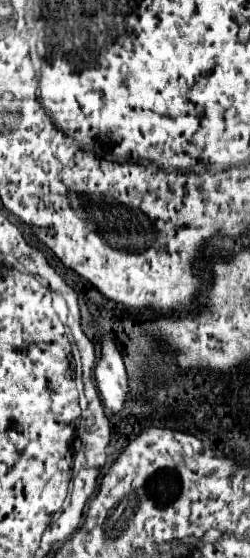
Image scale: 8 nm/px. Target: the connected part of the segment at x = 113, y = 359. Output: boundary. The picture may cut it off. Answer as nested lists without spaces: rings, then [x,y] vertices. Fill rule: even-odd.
[[[102,335],[102,359],[94,369],[94,377],[104,407],[112,413],[120,413],[128,395],[128,375],[124,369],[122,355],[118,353],[114,341],[108,335]]]

